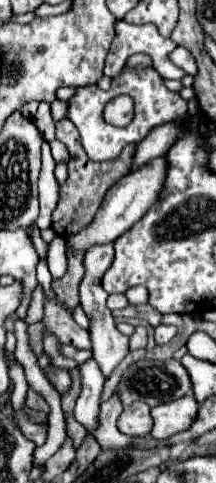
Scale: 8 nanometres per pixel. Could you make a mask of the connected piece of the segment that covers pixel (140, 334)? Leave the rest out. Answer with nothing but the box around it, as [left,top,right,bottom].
[129,326,147,350]

